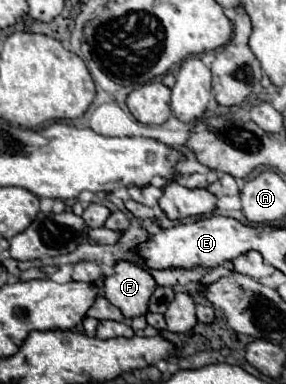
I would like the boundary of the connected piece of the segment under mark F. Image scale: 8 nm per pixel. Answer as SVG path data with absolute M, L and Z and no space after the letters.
M117 260L113 268L115 272L111 276L105 276L105 298L113 306L117 306L127 318L145 314L147 302L157 288L151 272L131 260Z

